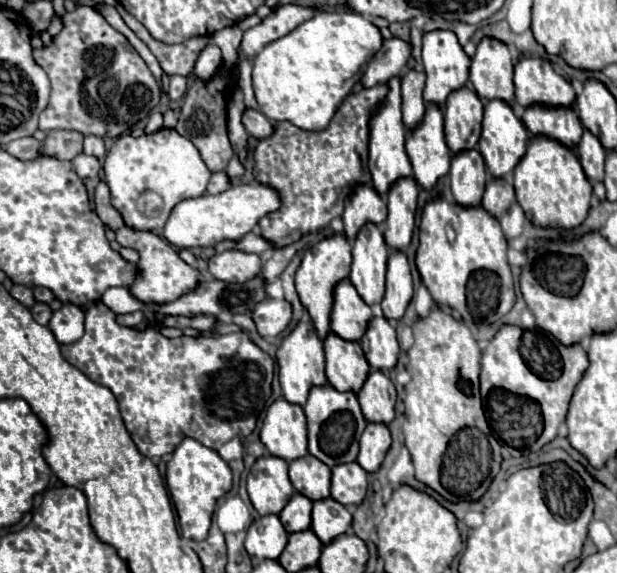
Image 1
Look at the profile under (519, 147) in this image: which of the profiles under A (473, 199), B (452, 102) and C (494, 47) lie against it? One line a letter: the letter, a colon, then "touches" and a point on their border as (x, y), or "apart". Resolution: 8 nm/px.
A: touches (483, 160)
B: touches (481, 126)
C: touches (502, 100)

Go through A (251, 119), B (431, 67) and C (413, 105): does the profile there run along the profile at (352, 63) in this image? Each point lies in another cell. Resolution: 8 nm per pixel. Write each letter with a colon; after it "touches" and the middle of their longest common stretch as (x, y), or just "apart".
A: touches (265, 115)
B: apart
C: apart

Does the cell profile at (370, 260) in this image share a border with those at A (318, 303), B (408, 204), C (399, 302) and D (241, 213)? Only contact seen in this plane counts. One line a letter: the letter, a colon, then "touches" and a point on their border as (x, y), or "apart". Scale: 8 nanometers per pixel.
A: touches (351, 259)
B: touches (384, 239)
C: touches (384, 278)
D: apart

